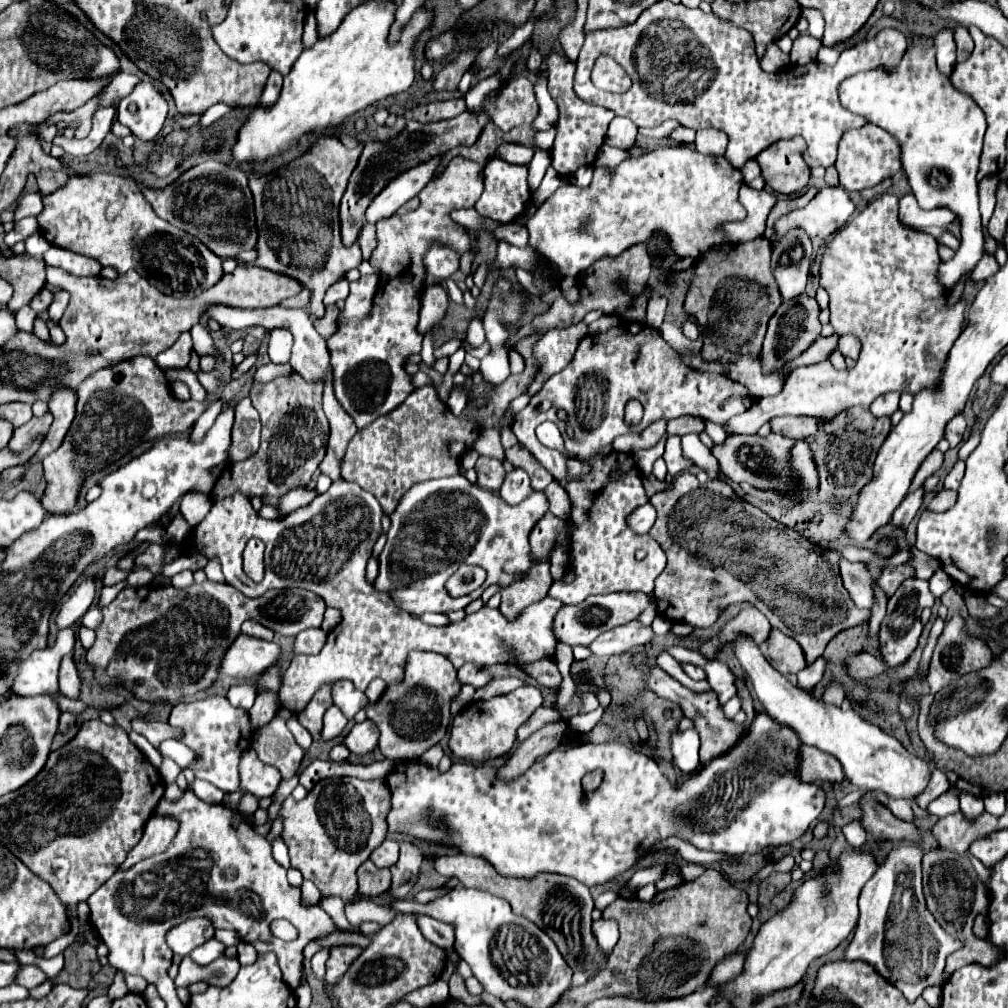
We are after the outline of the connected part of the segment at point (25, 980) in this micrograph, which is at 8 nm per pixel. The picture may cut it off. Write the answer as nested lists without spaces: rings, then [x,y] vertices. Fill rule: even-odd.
[[[22,965],[16,983],[18,985],[24,985],[26,989],[34,989],[34,987],[42,985],[46,979],[48,977],[44,975],[44,971],[40,967],[36,967],[36,965]]]

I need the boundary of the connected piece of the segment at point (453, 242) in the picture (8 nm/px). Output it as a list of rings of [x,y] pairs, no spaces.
[[[456,157],[446,171],[420,191],[420,207],[408,215],[392,215],[376,225],[378,247],[370,263],[380,269],[380,287],[366,321],[346,321],[340,313],[336,331],[328,339],[334,371],[334,393],[358,429],[368,427],[380,415],[396,409],[414,391],[412,377],[404,371],[410,355],[420,353],[422,333],[418,333],[420,295],[424,291],[424,255],[432,241],[442,241],[458,253],[470,247],[470,235],[456,225],[448,213],[452,209],[474,207],[484,189],[482,165]]]

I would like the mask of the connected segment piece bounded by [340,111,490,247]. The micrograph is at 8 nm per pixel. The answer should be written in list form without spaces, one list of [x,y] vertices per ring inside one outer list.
[[[480,111],[478,117],[470,115],[470,113],[462,113],[454,119],[446,119],[446,121],[436,121],[436,123],[418,123],[418,121],[408,121],[404,131],[400,135],[396,135],[390,141],[366,141],[364,145],[364,153],[360,155],[360,161],[348,181],[346,193],[342,197],[340,203],[340,233],[342,233],[342,243],[346,247],[350,247],[352,243],[356,243],[362,227],[364,227],[364,213],[368,209],[368,203],[372,203],[372,199],[400,173],[408,171],[410,167],[416,167],[420,163],[426,163],[428,159],[440,157],[446,151],[450,151],[452,147],[458,145],[472,145],[482,127],[490,123],[488,115],[484,111]]]

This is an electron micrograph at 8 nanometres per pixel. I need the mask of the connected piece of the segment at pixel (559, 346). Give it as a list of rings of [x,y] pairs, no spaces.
[[[576,323],[566,329],[552,329],[536,343],[536,357],[542,361],[542,369],[536,375],[534,383],[530,385],[528,395],[534,395],[536,391],[540,391],[544,381],[548,381],[552,373],[562,371],[572,361],[580,339],[584,339],[586,335],[588,335],[588,325]]]

